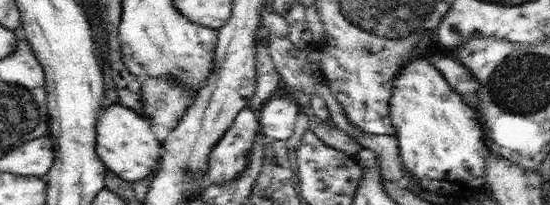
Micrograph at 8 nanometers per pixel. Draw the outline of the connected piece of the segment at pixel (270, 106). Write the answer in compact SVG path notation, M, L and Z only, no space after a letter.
M273 94L259 109L261 131L273 141L285 141L294 133L295 123L301 111L295 96Z

